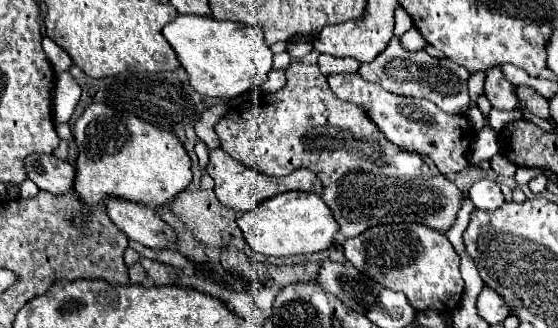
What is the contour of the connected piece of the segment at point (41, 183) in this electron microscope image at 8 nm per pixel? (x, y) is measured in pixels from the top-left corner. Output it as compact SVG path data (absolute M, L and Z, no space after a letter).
M55 154L29 156L29 160L25 160L25 170L27 178L33 180L39 190L47 190L51 194L65 194L73 190L75 166Z

